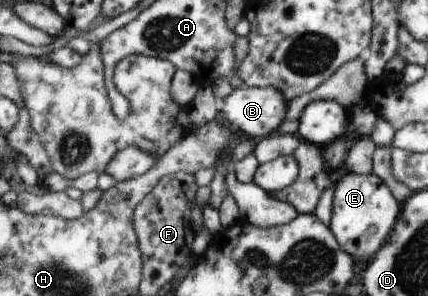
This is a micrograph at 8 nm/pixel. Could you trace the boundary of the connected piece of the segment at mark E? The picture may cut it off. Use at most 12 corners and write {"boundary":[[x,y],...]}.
{"boundary":[[373,173],[334,183],[328,227],[343,252],[381,250],[399,214]]}

